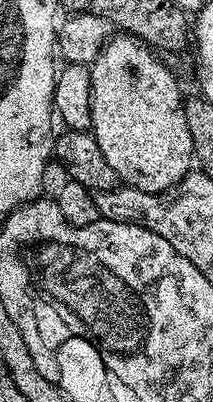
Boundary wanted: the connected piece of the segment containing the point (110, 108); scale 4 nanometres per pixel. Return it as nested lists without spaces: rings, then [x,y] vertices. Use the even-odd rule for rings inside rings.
[[[118,33],[107,39],[100,49],[100,53],[94,58],[93,63],[89,64],[90,69],[90,125],[89,130],[93,132],[96,141],[99,143],[100,152],[104,155],[105,161],[112,165],[118,174],[119,180],[127,187],[135,187],[144,193],[160,193],[172,189],[185,175],[189,175],[192,170],[192,160],[194,159],[194,149],[192,136],[189,133],[188,122],[185,120],[184,94],[178,88],[178,79],[160,63],[155,57],[153,50],[147,49],[139,40],[125,34]]]

